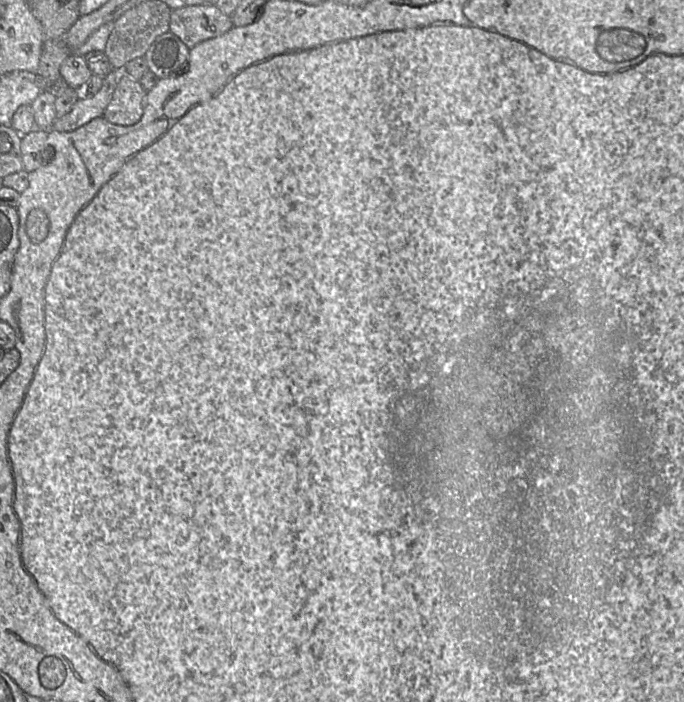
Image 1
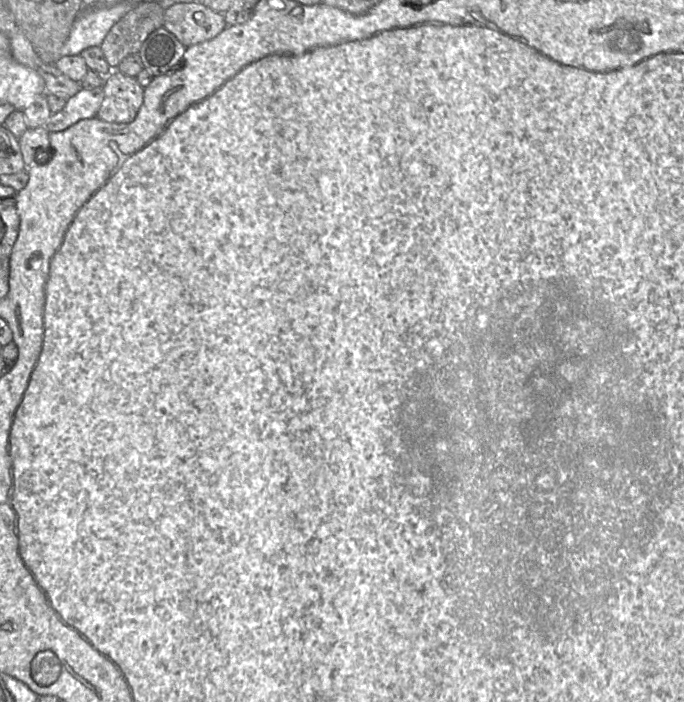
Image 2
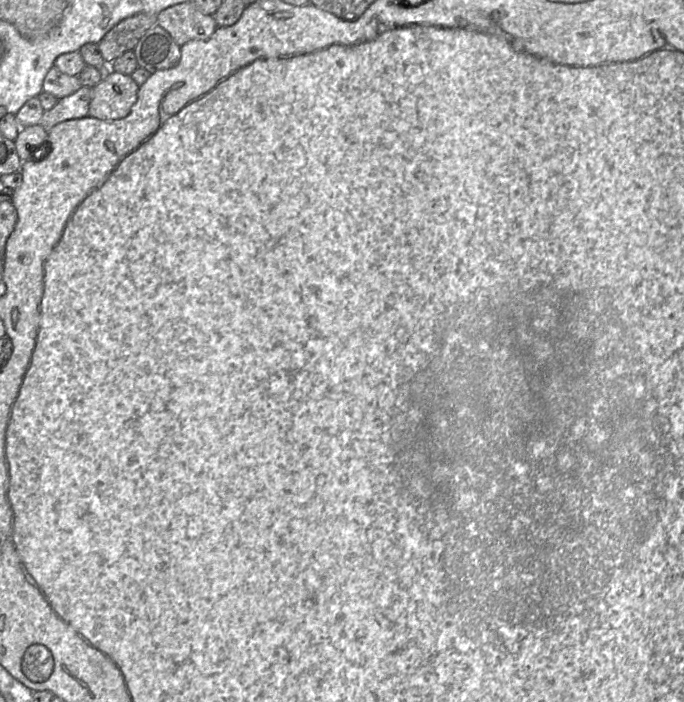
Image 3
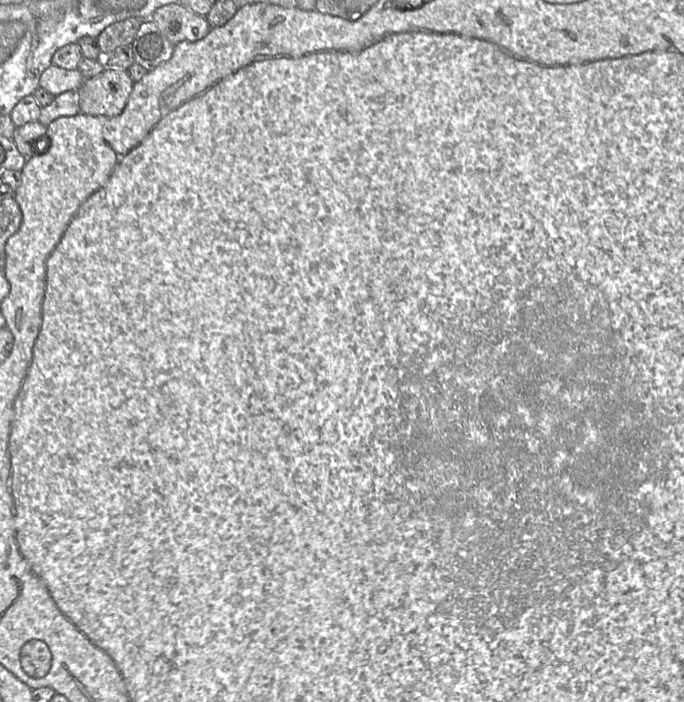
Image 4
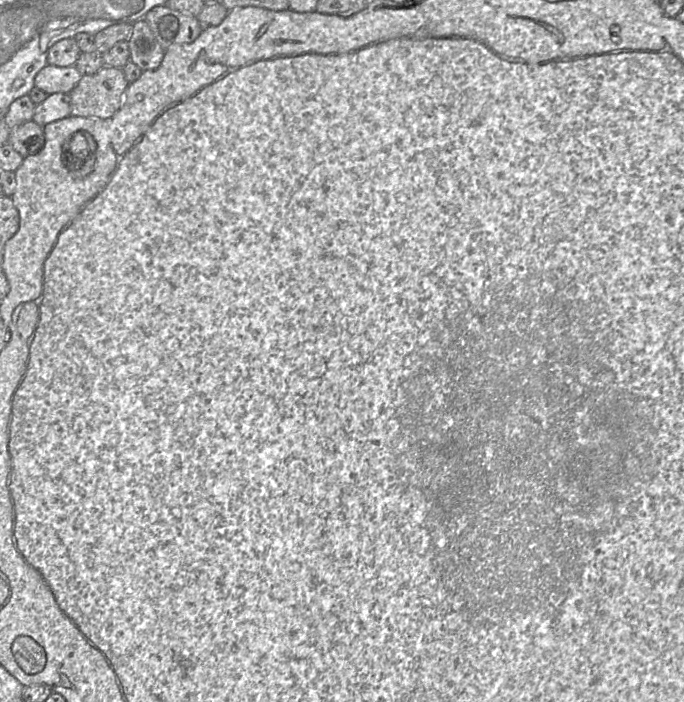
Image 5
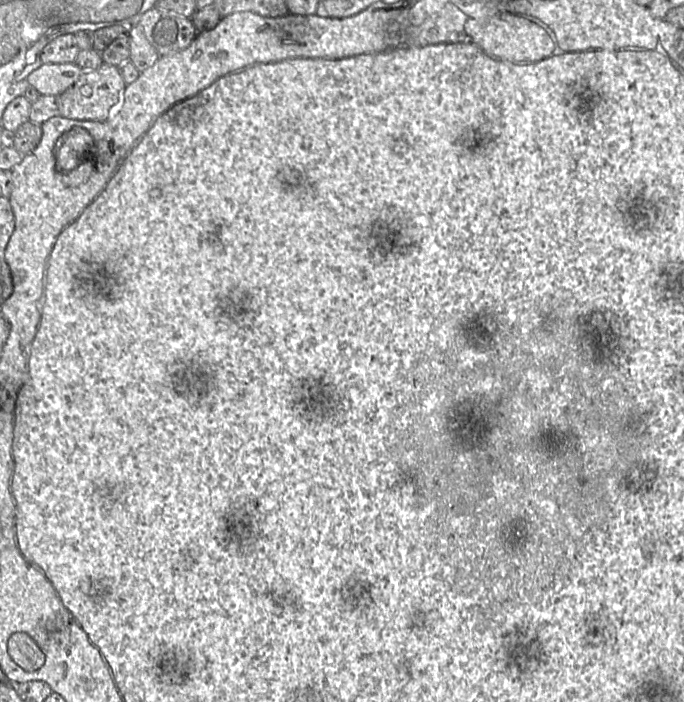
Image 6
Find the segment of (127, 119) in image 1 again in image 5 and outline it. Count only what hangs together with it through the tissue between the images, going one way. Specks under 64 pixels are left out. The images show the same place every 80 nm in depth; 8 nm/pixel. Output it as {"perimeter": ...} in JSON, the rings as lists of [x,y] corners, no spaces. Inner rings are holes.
{"perimeter":[[[104,65],[95,74],[83,75],[69,93],[70,116],[111,118],[119,110],[129,84],[117,67]]]}

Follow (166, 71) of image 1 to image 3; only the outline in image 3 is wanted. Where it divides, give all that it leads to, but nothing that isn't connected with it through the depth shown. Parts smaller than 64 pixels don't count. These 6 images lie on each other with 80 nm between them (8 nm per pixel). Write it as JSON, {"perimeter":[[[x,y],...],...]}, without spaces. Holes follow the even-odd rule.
{"perimeter":[[[158,24],[145,32],[134,48],[134,52],[138,66],[150,73],[172,68],[181,58],[181,46]]]}

